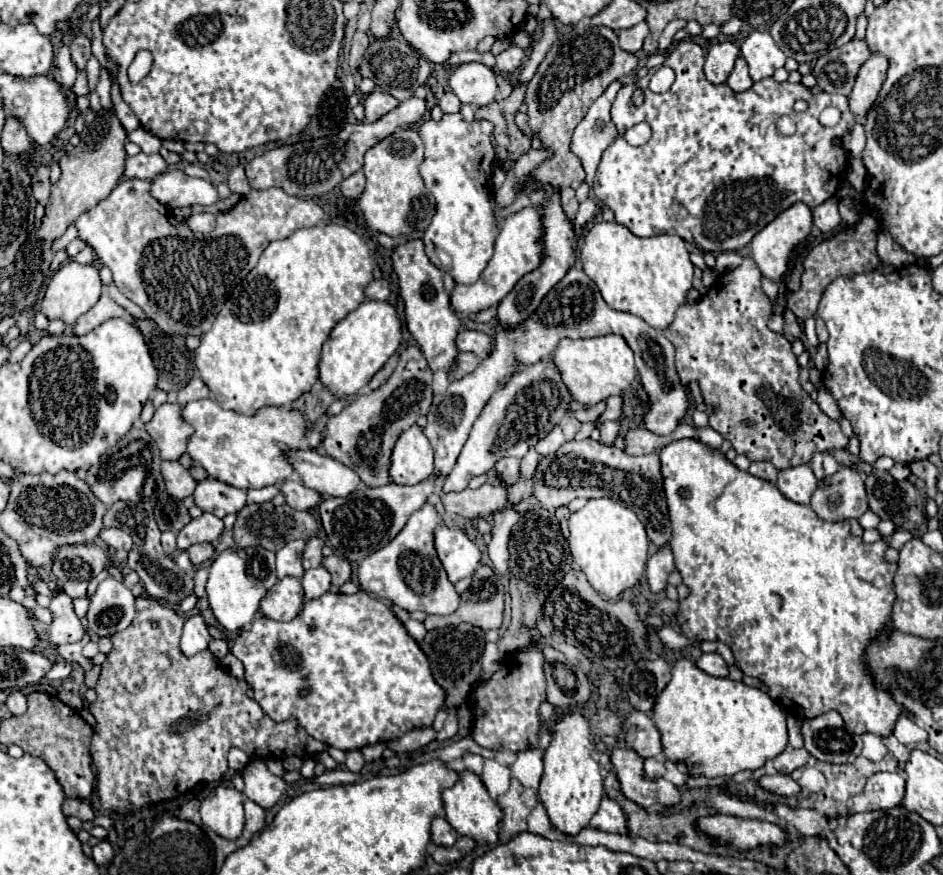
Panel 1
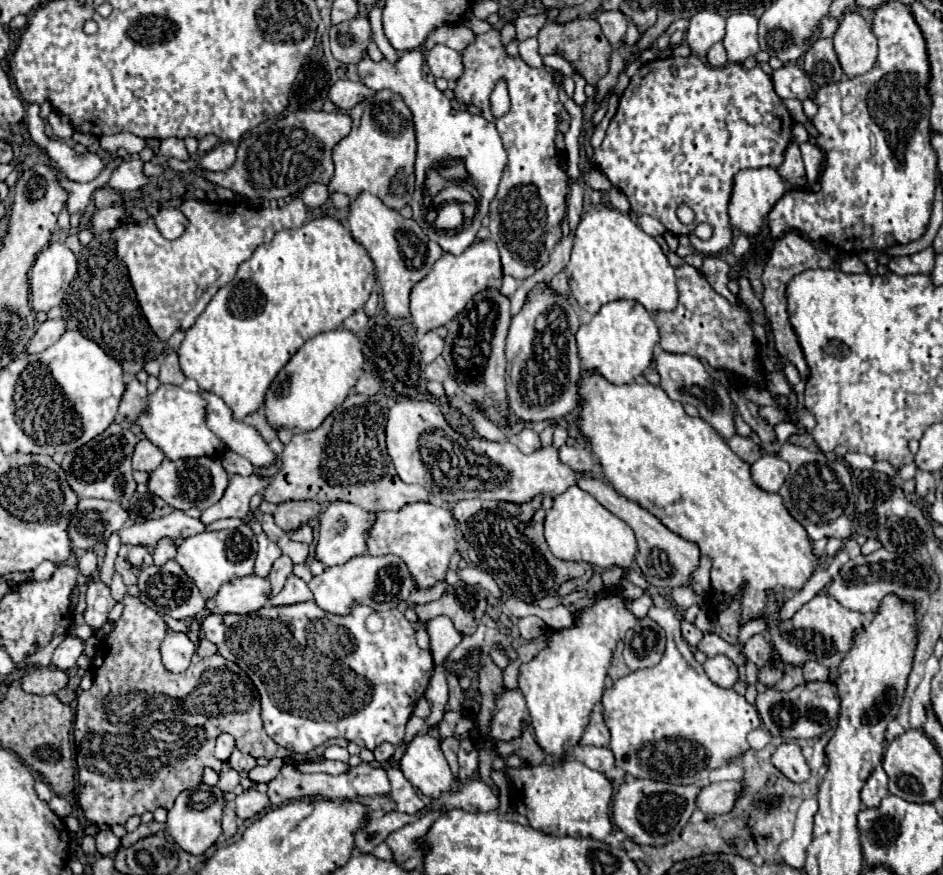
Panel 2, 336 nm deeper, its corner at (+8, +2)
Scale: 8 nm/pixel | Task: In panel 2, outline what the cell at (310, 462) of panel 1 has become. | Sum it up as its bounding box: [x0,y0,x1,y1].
[200,392,276,466]

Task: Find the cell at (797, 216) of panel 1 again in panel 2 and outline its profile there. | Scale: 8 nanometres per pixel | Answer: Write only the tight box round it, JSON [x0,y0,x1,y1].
[728,168,786,236]

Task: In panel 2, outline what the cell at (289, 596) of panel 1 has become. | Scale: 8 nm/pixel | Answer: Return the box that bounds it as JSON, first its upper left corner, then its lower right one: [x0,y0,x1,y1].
[214,574,270,614]

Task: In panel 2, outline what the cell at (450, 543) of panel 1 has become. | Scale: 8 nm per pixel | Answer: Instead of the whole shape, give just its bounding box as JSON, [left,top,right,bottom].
[368,502,456,590]

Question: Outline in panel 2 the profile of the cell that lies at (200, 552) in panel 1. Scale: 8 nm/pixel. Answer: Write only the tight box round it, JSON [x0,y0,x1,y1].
[152,538,176,566]

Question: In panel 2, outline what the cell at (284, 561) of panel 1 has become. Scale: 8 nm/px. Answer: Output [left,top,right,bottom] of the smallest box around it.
[254,532,282,578]

